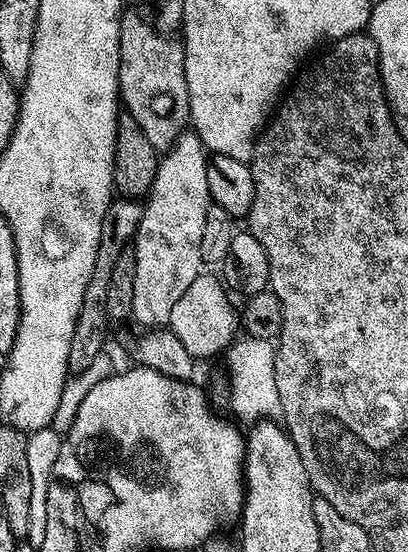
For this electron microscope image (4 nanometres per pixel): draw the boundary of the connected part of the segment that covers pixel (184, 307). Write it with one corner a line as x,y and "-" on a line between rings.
202,273
178,298
177,305
174,305
169,329
185,345
185,349
189,349
196,361
203,361
218,351
219,354
224,352
236,338
241,319
230,298
232,296
218,274

